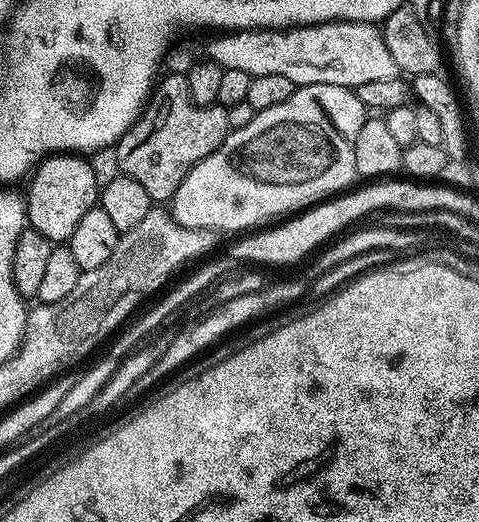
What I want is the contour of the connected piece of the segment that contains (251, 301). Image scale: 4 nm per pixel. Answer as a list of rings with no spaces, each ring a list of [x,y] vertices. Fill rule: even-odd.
[[[296,279],[293,280],[287,281],[286,284],[277,284],[274,288],[266,286],[261,292],[247,293],[242,297],[228,297],[227,301],[219,305],[210,316],[205,316],[198,324],[193,324],[190,328],[183,329],[169,345],[166,343],[163,348],[164,352],[155,362],[155,366],[151,366],[147,374],[143,374],[135,382],[132,391],[134,393],[151,391],[160,380],[167,379],[176,368],[181,368],[188,360],[195,359],[204,348],[209,348],[216,340],[223,339],[228,332],[233,332],[237,327],[259,316],[265,316],[268,312],[273,312],[276,308],[281,308],[284,304],[291,303],[292,300],[299,299],[304,294],[306,285]]]

